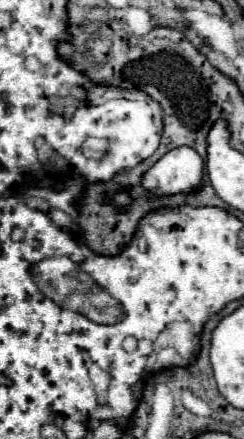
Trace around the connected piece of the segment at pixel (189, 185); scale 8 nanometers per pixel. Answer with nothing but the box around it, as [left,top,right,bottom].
[141,146,203,196]

